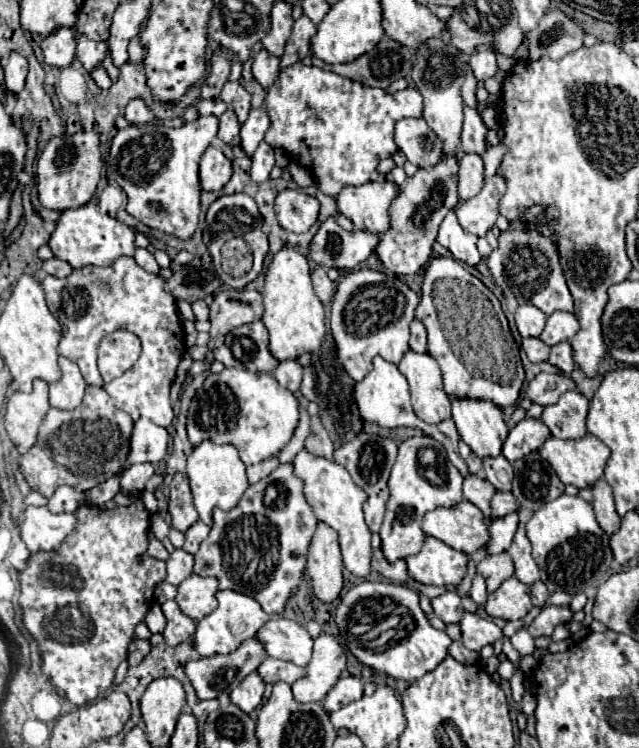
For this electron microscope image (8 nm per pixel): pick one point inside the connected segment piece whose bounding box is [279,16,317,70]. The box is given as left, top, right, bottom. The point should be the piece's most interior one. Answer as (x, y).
(298, 46)

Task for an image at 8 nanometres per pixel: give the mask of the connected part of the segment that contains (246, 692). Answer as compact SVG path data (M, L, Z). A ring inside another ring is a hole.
M251 672L233 692L231 692L231 702L241 708L243 712L251 714L259 704L261 704L261 698L263 698L263 690L265 690L265 684L261 680L261 676L257 672Z

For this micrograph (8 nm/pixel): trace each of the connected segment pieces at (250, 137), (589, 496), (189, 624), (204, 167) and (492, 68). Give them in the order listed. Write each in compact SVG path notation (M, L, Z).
M253 108L249 112L249 118L243 122L241 134L239 134L239 146L247 156L253 156L253 152L257 150L257 146L263 140L269 126L271 126L271 122L269 122L265 108Z
M603 478L597 480L593 486L579 490L577 496L581 496L583 500L587 500L593 506L597 522L607 534L619 530L619 514L615 512L613 492L611 492L611 486Z
M167 600L165 604L161 604L161 610L167 618L167 628L163 632L165 642L169 646L179 646L181 642L189 642L195 634L195 620L185 616L173 600Z
M209 146L199 164L199 182L203 190L223 190L233 174L231 162L225 158L223 150L217 146Z
M481 48L479 52L471 54L471 70L477 80L487 80L497 72L497 60L495 52L489 48Z

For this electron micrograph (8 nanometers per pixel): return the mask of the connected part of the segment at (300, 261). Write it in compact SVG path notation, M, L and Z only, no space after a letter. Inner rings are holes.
M293 248L279 250L265 276L265 312L263 322L269 330L269 350L279 360L297 360L305 352L319 350L325 336L325 310L311 286L311 270L307 258Z

